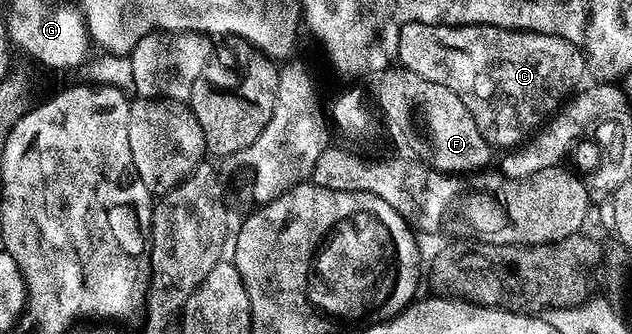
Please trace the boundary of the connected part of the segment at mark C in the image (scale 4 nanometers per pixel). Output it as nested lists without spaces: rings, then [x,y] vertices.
[[[411,22],[398,32],[394,43],[394,54],[395,57],[400,57],[399,65],[403,69],[416,74],[426,82],[442,84],[446,88],[450,88],[450,92],[454,92],[454,96],[458,96],[458,100],[462,100],[462,104],[466,104],[470,116],[474,116],[474,124],[478,124],[478,132],[482,132],[484,139],[494,148],[500,148],[500,146],[504,146],[503,148],[518,147],[529,135],[540,130],[581,85],[580,77],[583,76],[584,70],[586,74],[586,58],[577,43],[567,42],[549,34],[535,34],[529,30],[503,30],[497,26],[435,26],[434,24]]]

